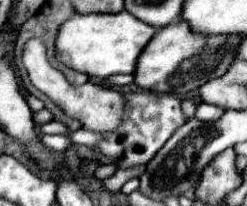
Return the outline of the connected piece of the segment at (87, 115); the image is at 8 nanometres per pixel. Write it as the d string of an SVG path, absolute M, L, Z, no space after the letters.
M31 38L25 44L23 64L29 72L29 78L31 78L33 86L39 88L43 94L47 94L59 108L63 108L65 114L69 114L71 118L77 118L83 128L93 130L93 132L105 132L105 130L115 130L115 126L119 126L119 122L123 120L125 106L127 106L127 100L123 98L123 94L119 94L117 90L111 90L103 84L95 84L95 82L85 82L79 88L69 86L65 76L49 64L47 48L39 38Z

